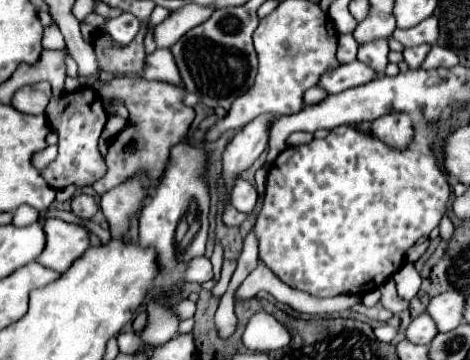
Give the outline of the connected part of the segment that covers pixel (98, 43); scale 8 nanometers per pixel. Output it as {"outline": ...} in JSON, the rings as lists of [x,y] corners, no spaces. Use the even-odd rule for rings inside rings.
{"outline":[[[141,28],[135,40],[125,48],[113,48],[113,40],[107,34],[97,32],[93,46],[99,58],[101,70],[115,72],[115,74],[141,74],[145,68],[145,50],[143,50],[145,32],[147,30]]]}

